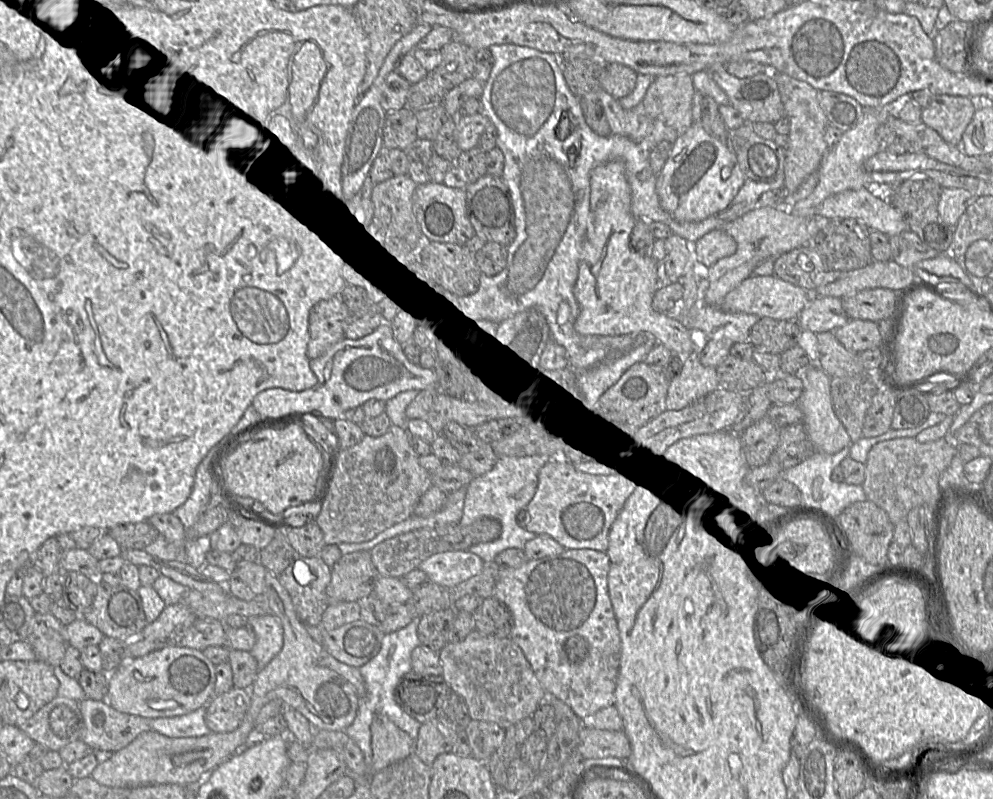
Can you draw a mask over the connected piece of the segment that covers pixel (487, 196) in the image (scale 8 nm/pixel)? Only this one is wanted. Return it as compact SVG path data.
M486 174L476 182L469 183L464 190L467 213L475 235L507 248L516 237L516 226L512 198L502 178Z

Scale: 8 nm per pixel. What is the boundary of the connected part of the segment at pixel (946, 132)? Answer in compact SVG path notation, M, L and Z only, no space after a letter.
M934 94L929 105L922 108L921 121L934 129L947 143L958 146L975 111L976 109L971 98L947 94Z

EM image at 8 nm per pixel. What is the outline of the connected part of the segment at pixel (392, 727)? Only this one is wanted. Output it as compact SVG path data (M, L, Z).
M375 713L370 732L373 772L415 752L415 739L397 727L384 713Z

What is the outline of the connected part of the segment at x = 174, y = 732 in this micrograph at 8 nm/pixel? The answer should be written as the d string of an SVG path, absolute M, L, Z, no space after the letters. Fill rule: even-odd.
M206 707L188 714L150 719L151 730L171 738L201 737L212 733L205 723Z

